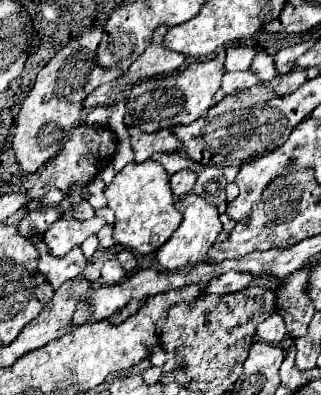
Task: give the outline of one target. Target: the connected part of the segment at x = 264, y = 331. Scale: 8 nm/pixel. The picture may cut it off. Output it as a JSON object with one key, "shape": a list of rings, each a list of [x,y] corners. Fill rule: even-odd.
{"shape":[[[272,313],[272,317],[268,317],[266,321],[262,321],[258,325],[258,331],[256,331],[258,341],[280,343],[284,337],[286,337],[286,327],[284,327],[284,321],[278,313]]]}

